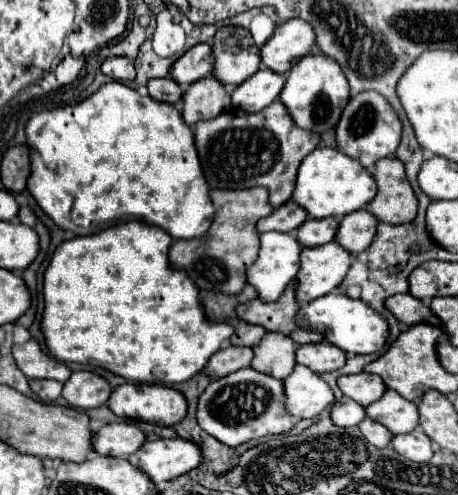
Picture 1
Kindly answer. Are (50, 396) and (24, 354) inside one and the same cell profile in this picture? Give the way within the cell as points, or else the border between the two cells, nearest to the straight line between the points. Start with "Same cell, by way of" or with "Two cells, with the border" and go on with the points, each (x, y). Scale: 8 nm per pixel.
Two cells, with the border (28, 380), (50, 379), (59, 381), (59, 383), (63, 384)

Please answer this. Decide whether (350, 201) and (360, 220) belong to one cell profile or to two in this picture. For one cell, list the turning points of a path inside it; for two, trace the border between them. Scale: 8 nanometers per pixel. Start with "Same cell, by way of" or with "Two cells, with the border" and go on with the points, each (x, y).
Two cells, with the border (340, 220), (345, 215), (354, 213), (355, 211), (358, 211), (359, 209), (366, 207)

